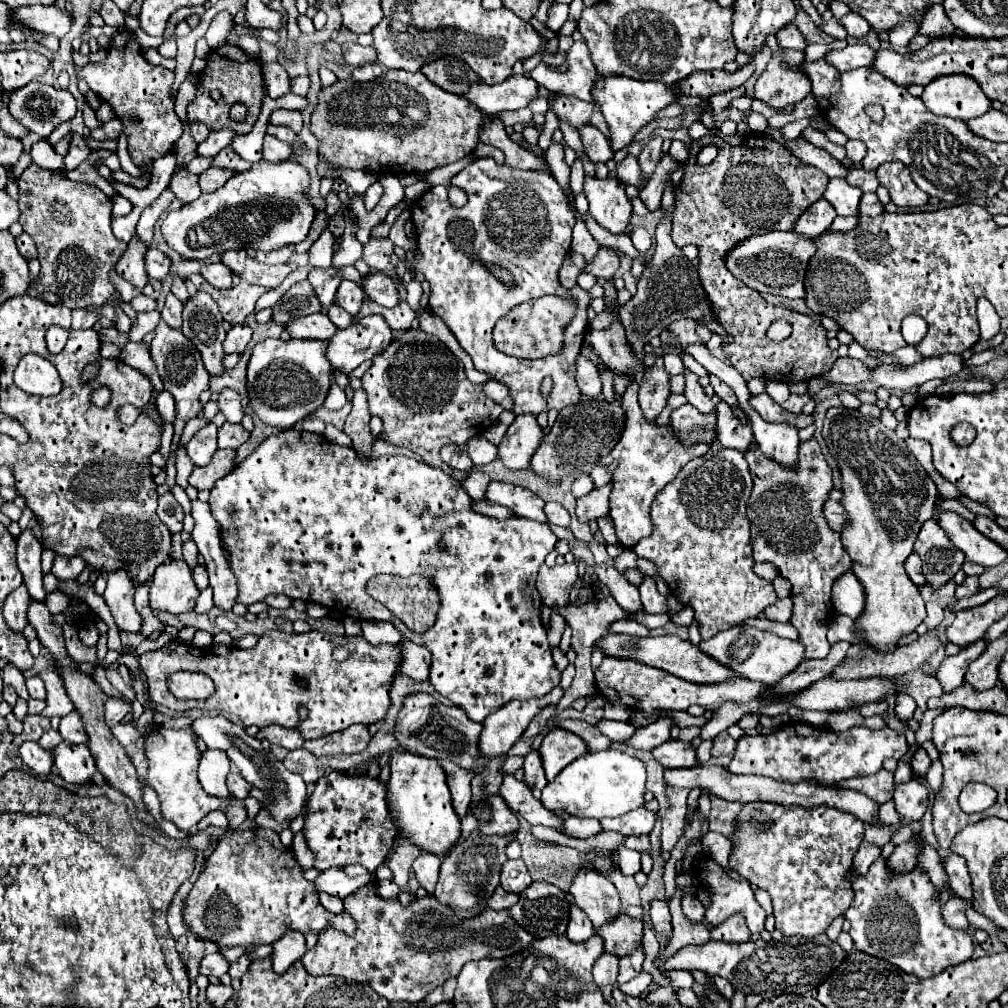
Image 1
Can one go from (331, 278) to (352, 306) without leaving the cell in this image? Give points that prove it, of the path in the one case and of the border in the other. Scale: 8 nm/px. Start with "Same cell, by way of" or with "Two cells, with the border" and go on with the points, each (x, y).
Two cells, with the border (335, 302), (335, 295), (337, 294), (337, 289), (341, 286), (341, 283), (344, 280), (353, 281), (354, 283), (361, 284)

